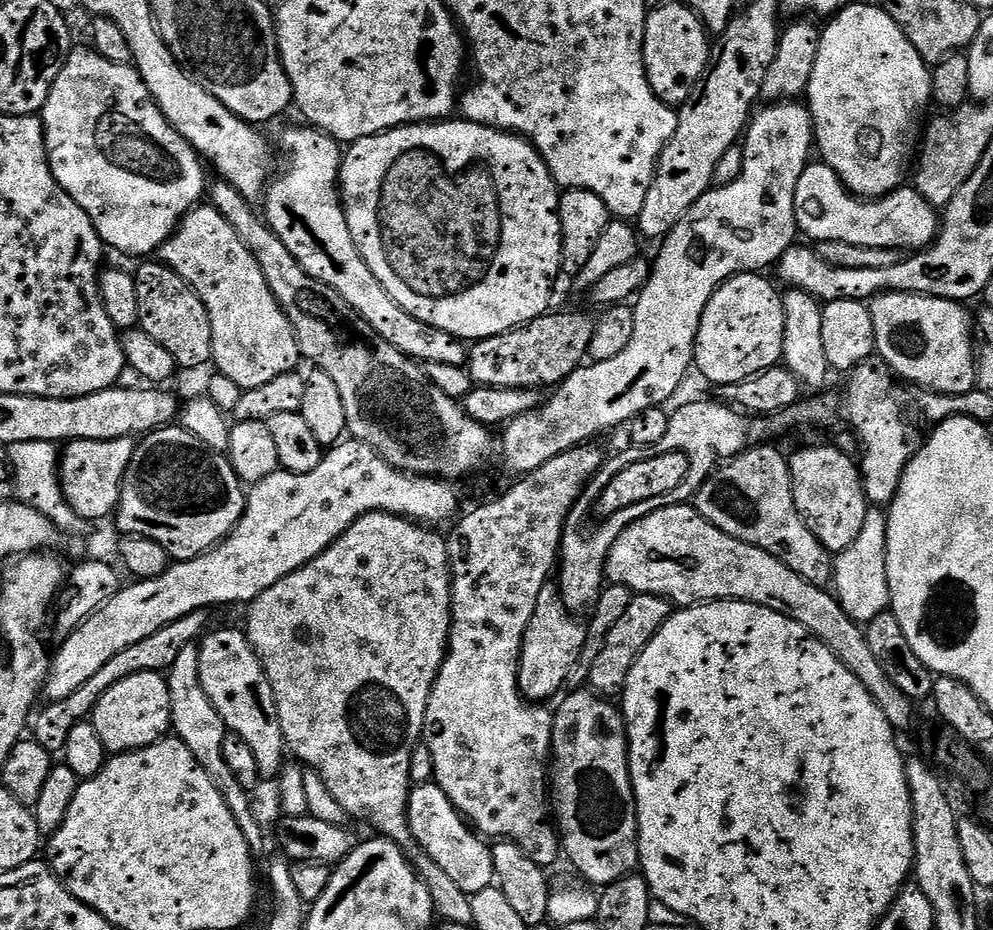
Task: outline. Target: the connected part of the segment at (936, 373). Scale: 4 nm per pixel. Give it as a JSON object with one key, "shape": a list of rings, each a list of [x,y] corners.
{"shape":[[[887,292],[870,302],[879,359],[897,377],[917,384],[920,390],[957,396],[976,386],[973,350],[974,320],[963,303],[937,296]]]}

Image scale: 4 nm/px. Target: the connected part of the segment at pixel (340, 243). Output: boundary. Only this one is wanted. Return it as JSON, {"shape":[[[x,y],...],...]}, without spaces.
{"shape":[[[303,126],[304,128],[288,128],[280,136],[280,144],[284,147],[284,152],[288,155],[288,169],[277,178],[273,179],[267,185],[266,191],[262,197],[262,205],[264,204],[264,212],[262,208],[262,216],[269,228],[278,238],[282,238],[282,246],[286,246],[286,250],[290,250],[290,254],[294,254],[294,258],[298,262],[298,266],[302,266],[302,270],[306,270],[306,274],[310,274],[310,278],[314,278],[318,282],[322,282],[326,286],[330,286],[335,290],[349,306],[355,310],[361,318],[366,321],[372,329],[378,333],[382,338],[386,338],[386,342],[390,342],[390,346],[394,346],[398,350],[402,350],[402,354],[406,354],[410,359],[419,362],[421,365],[427,366],[429,364],[441,364],[442,366],[458,366],[465,367],[468,359],[469,349],[465,347],[461,341],[456,339],[454,334],[446,334],[446,330],[438,330],[434,326],[430,326],[426,322],[422,322],[418,318],[414,318],[410,314],[406,314],[406,310],[402,310],[402,306],[398,306],[398,302],[394,302],[394,298],[390,298],[390,294],[386,294],[386,290],[382,286],[382,282],[378,282],[378,278],[374,278],[374,274],[370,270],[370,266],[366,266],[366,262],[362,258],[362,254],[356,249],[354,238],[350,234],[350,226],[346,222],[346,214],[344,213],[344,206],[339,190],[340,182],[340,165],[342,163],[342,148],[333,136],[328,136],[318,128],[311,126]]]}

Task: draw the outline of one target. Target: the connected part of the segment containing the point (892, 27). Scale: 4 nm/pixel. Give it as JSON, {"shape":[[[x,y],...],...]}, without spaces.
{"shape":[[[849,2],[841,12],[827,21],[820,33],[818,58],[814,74],[810,74],[806,107],[812,114],[814,144],[819,159],[838,174],[844,187],[864,200],[878,200],[888,196],[904,180],[904,163],[913,159],[922,136],[920,119],[930,108],[932,73],[929,65],[914,50],[910,38],[890,18],[883,7]]]}

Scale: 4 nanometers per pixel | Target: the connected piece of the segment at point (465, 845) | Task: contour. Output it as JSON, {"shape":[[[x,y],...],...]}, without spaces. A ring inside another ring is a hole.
{"shape":[[[435,782],[415,785],[408,793],[408,825],[417,846],[469,896],[493,887],[496,864],[485,841],[466,823]]]}

